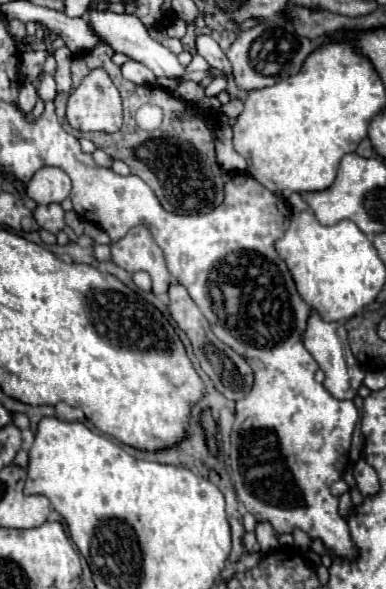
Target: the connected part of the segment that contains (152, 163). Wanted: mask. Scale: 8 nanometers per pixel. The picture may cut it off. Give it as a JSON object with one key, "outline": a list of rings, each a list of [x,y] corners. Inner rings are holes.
{"outline":[[[98,45],[96,49],[84,51],[80,55],[76,55],[72,59],[72,87],[78,87],[80,81],[88,75],[88,71],[92,69],[104,69],[110,79],[114,81],[114,85],[120,91],[122,97],[122,107],[124,107],[124,125],[118,133],[114,135],[82,135],[78,131],[74,131],[68,121],[66,121],[66,101],[68,101],[68,93],[60,93],[54,99],[56,105],[56,115],[62,123],[62,127],[66,131],[70,131],[74,137],[88,137],[98,149],[106,151],[112,159],[120,159],[130,167],[132,175],[138,175],[142,181],[146,181],[152,191],[156,193],[156,197],[160,199],[162,207],[166,211],[184,215],[184,213],[208,213],[212,209],[216,209],[222,199],[224,199],[224,175],[216,163],[216,155],[214,155],[214,139],[206,127],[206,123],[202,119],[198,119],[196,123],[196,115],[188,115],[188,107],[184,101],[176,99],[170,91],[162,91],[162,89],[152,89],[152,87],[142,87],[142,85],[134,85],[132,81],[126,81],[120,73],[120,67],[114,65],[110,61],[112,57],[112,49],[108,45]],[[142,103],[154,103],[164,111],[164,121],[162,127],[156,131],[142,131],[136,121],[134,121],[134,113]],[[152,141],[152,147],[142,147],[144,143]]]}

